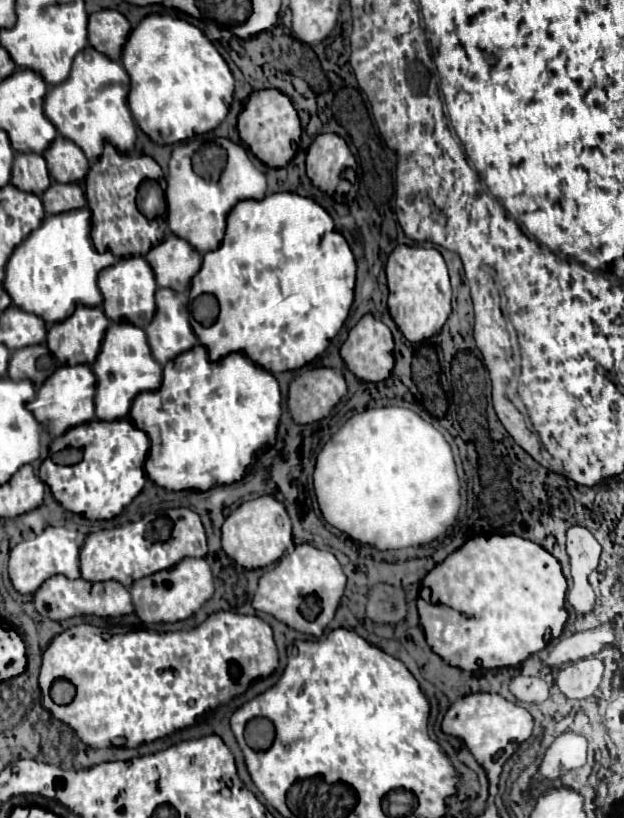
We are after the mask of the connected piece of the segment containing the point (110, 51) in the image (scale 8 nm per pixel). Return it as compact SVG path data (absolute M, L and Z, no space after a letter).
M103 9L89 15L89 45L113 61L121 59L129 31L131 25L119 11Z

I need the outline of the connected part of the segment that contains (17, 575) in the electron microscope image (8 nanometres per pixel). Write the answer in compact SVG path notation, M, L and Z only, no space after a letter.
M47 527L41 535L35 539L21 541L11 549L11 559L9 559L9 577L13 587L19 593L29 593L33 595L43 581L47 581L53 575L65 575L69 579L79 577L79 549L85 541L85 535L79 531L69 531L65 527Z

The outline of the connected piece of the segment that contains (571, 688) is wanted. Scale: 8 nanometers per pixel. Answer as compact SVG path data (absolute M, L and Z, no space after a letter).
M577 661L573 665L563 667L557 673L555 685L567 699L587 699L597 691L601 675L603 675L601 661Z

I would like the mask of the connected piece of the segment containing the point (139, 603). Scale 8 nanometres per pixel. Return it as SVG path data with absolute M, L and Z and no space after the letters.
M189 557L181 559L181 563L173 569L137 579L129 591L133 597L135 613L143 623L175 623L191 617L213 595L213 575L205 559Z

